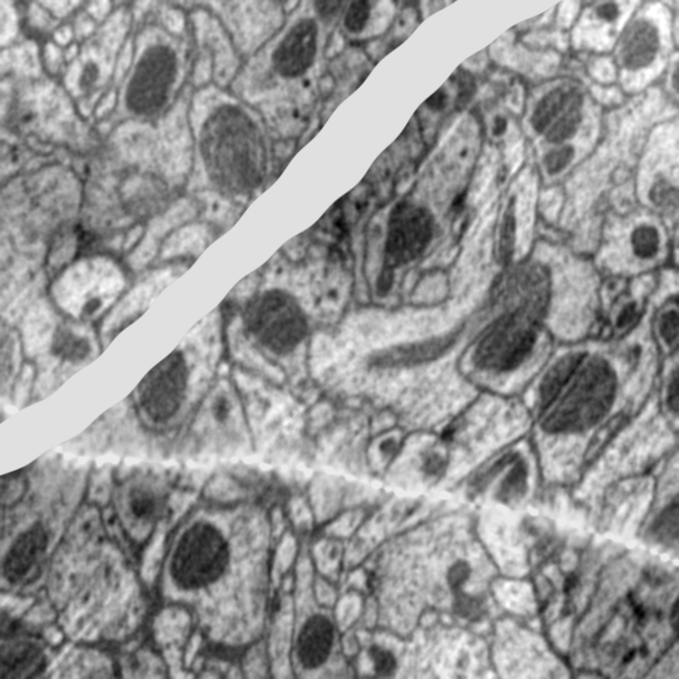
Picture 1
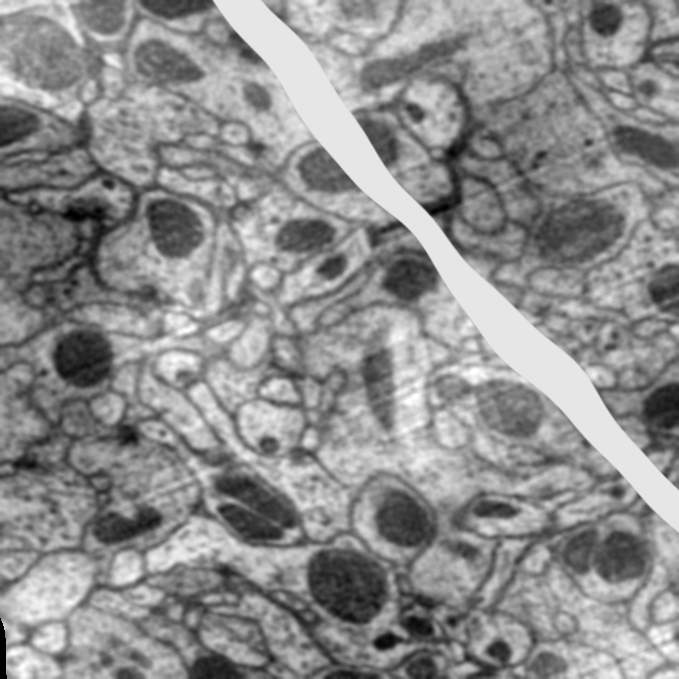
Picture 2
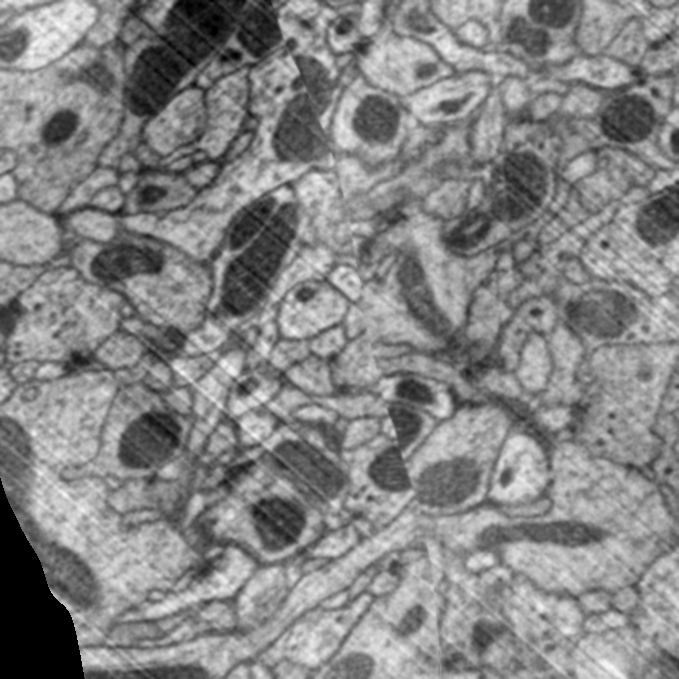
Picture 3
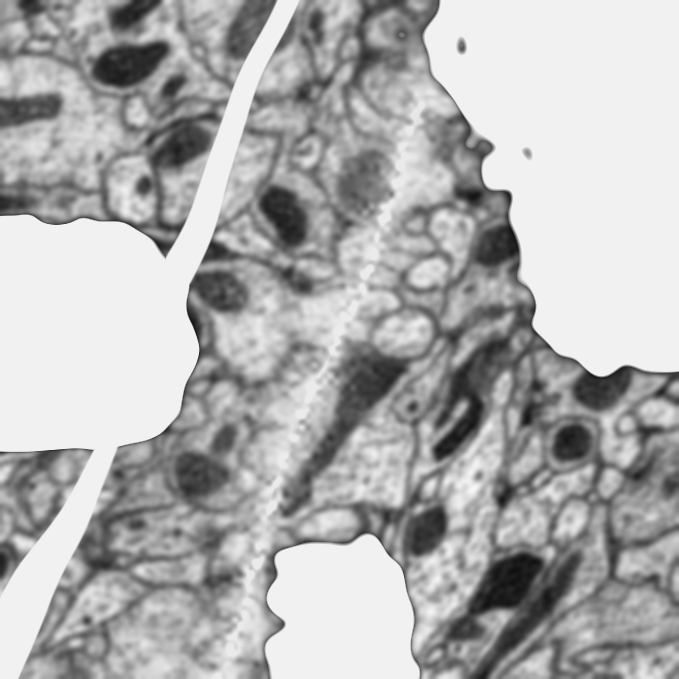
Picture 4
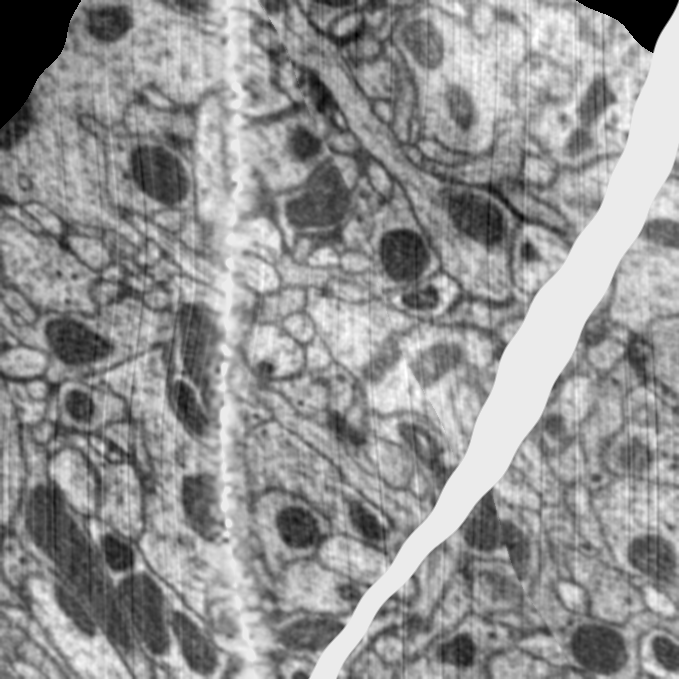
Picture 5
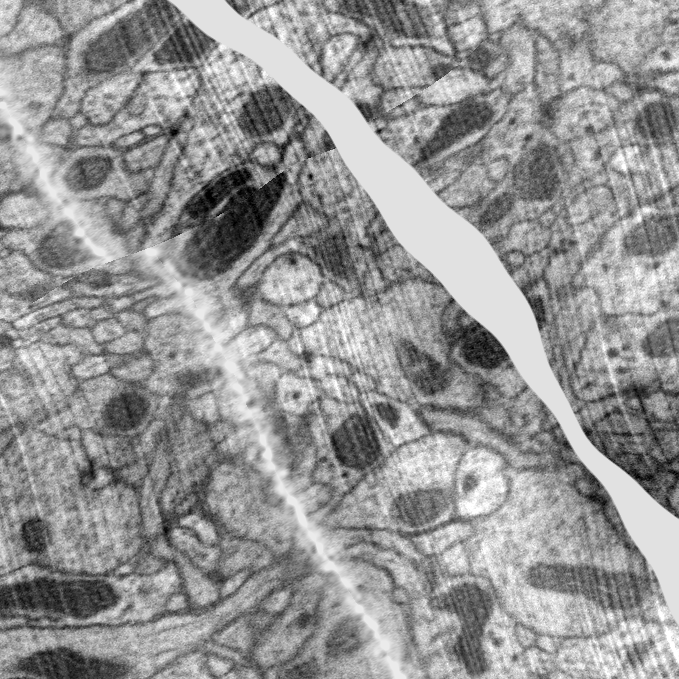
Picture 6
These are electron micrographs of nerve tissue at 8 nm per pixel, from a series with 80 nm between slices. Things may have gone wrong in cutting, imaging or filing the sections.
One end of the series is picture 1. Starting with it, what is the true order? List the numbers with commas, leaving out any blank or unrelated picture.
1, 2, 3, 5, 6, 4

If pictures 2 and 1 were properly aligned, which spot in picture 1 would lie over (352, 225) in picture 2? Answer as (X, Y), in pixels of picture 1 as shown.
(219, 374)

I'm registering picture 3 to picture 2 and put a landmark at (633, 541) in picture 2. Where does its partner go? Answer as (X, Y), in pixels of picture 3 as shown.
(575, 19)

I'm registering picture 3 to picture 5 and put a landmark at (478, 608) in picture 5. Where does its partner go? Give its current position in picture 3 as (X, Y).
(538, 92)

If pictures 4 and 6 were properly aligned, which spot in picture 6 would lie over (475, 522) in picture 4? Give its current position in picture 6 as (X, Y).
(216, 103)

